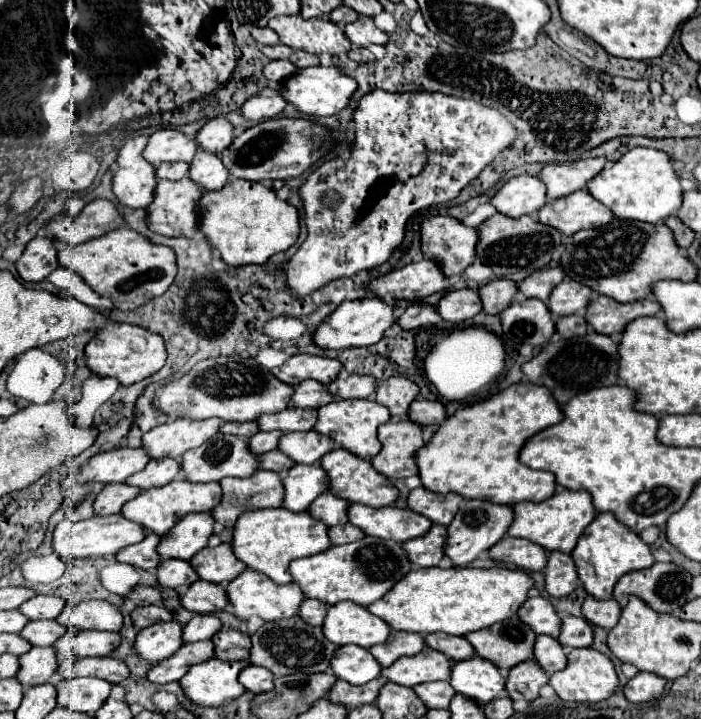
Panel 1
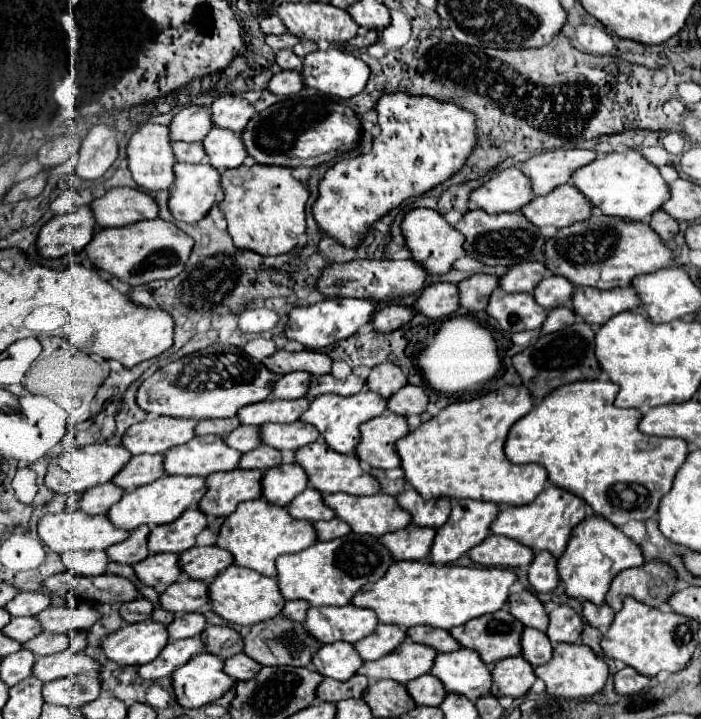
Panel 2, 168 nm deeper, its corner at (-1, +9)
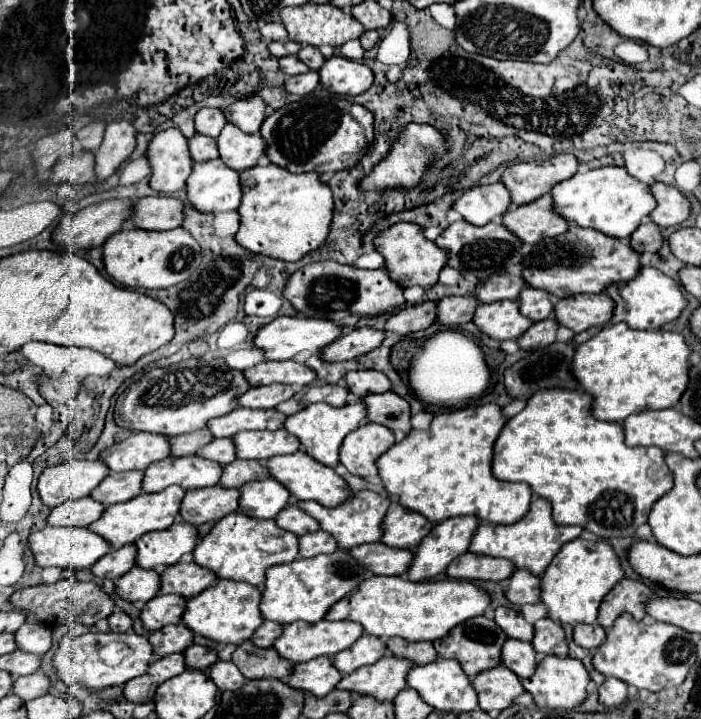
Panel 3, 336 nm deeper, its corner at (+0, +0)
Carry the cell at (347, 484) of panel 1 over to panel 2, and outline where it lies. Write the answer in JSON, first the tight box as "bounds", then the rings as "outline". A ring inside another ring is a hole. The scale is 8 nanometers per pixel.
{"bounds":[296,440,380,496],"outline":[[[324,440],[312,442],[312,444],[296,450],[296,462],[302,464],[302,468],[306,470],[308,478],[310,478],[310,486],[322,494],[344,492],[344,494],[352,494],[352,496],[374,496],[380,492],[380,482],[370,472],[362,470],[356,454],[332,452],[332,448],[326,448]]]}

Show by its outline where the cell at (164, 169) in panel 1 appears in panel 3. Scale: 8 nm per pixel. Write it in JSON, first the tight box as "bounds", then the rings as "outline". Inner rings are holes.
{"bounds":[189,133,219,161],"outline":[[[195,133],[193,139],[189,139],[189,149],[191,149],[191,157],[193,161],[209,161],[219,157],[219,149],[217,149],[217,139],[213,137],[205,137],[203,133]]]}

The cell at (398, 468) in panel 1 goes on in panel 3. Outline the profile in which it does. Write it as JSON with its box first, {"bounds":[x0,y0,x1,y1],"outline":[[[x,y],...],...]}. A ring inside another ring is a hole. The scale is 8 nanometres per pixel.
{"bounds":[339,423,395,475],"outline":[[[365,423],[343,439],[339,449],[339,461],[347,467],[351,475],[377,475],[375,461],[393,443],[395,437],[389,429],[385,429],[385,425]]]}

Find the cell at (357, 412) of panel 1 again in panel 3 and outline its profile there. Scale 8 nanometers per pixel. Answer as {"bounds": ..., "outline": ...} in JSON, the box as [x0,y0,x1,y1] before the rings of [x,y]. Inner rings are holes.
{"bounds":[285,403,365,467],"outline":[[[313,403],[309,407],[305,407],[303,411],[289,415],[285,419],[285,429],[295,435],[301,445],[305,447],[305,453],[309,457],[313,457],[315,461],[327,465],[327,467],[335,467],[339,463],[339,447],[341,441],[359,427],[359,423],[365,419],[365,405],[361,403],[349,403],[343,407],[331,407],[325,403]]]}

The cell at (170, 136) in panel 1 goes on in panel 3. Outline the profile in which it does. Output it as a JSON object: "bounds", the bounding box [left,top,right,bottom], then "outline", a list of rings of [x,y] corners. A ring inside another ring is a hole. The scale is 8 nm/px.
{"bounds":[195,107,227,137],"outline":[[[203,107],[195,115],[195,129],[197,129],[197,133],[205,133],[209,137],[219,137],[219,133],[221,133],[221,129],[225,125],[227,125],[227,121],[225,121],[223,109]]]}

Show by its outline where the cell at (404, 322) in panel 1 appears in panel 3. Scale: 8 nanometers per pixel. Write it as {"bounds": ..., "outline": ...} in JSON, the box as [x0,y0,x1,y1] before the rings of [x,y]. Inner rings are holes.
{"bounds":[319,327,385,363],"outline":[[[373,327],[353,329],[347,335],[339,337],[333,345],[327,345],[319,353],[319,357],[329,363],[349,361],[349,359],[355,359],[359,355],[365,355],[365,353],[377,349],[377,345],[381,345],[383,339],[385,339],[385,333],[381,333],[379,329],[373,329]]]}

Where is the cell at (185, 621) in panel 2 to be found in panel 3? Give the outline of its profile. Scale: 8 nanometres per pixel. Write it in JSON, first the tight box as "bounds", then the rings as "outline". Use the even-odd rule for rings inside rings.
{"bounds":[147,623,193,657],"outline":[[[177,623],[177,625],[167,625],[165,629],[149,633],[147,639],[151,643],[153,655],[165,657],[171,653],[183,653],[191,645],[193,633],[183,623]]]}

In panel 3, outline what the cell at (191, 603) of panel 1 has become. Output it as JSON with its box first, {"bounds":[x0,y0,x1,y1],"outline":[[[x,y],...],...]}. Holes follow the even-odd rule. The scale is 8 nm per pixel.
{"bounds":[139,595,185,631],"outline":[[[155,595],[139,613],[139,619],[147,631],[163,629],[171,623],[181,623],[181,613],[185,609],[185,599],[173,595]]]}

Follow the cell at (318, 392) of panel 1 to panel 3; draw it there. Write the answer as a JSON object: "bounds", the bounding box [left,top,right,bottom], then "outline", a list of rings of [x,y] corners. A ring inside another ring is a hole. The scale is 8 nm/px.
{"bounds":[239,385,295,409],"outline":[[[263,385],[263,387],[251,387],[247,393],[239,397],[241,407],[249,409],[273,409],[277,403],[287,401],[295,395],[295,389],[291,385]]]}

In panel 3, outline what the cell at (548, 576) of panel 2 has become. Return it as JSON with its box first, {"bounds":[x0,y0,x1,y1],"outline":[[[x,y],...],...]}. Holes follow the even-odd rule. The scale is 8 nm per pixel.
{"bounds":[505,569,539,605],"outline":[[[517,569],[509,579],[505,597],[513,605],[537,603],[539,601],[539,577],[533,577],[525,569]]]}

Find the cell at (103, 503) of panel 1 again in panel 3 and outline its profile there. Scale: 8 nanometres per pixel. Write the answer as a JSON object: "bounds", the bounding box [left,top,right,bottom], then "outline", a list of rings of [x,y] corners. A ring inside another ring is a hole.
{"bounds":[47,497,105,527],"outline":[[[91,497],[73,499],[51,509],[51,513],[47,515],[47,525],[87,527],[93,521],[97,521],[97,517],[101,517],[103,511],[105,511],[105,505],[93,501]]]}

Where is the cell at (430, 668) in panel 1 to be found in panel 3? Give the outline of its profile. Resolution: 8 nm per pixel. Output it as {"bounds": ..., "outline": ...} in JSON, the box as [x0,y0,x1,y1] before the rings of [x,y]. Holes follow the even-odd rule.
{"bounds":[337,657,413,701],"outline":[[[383,657],[377,665],[365,665],[345,675],[337,683],[337,689],[369,695],[377,701],[393,701],[393,697],[405,687],[405,677],[411,667],[413,663],[407,659]]]}

